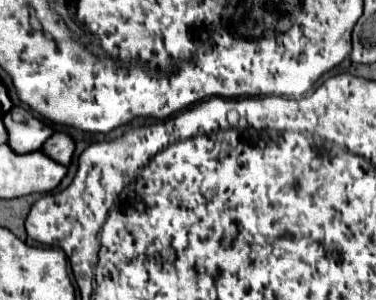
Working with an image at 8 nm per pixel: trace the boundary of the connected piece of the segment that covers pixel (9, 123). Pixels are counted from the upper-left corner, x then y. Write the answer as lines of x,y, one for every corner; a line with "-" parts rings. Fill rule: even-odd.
15,106
9,110
9,114
5,114
3,118
7,132
9,132
9,146
17,152
17,154
25,154
25,152
35,152
41,150
41,146
45,144
45,140
55,132
53,126
45,124
43,120
35,118
29,110
-
21,114
25,118
25,122
19,122
15,116

